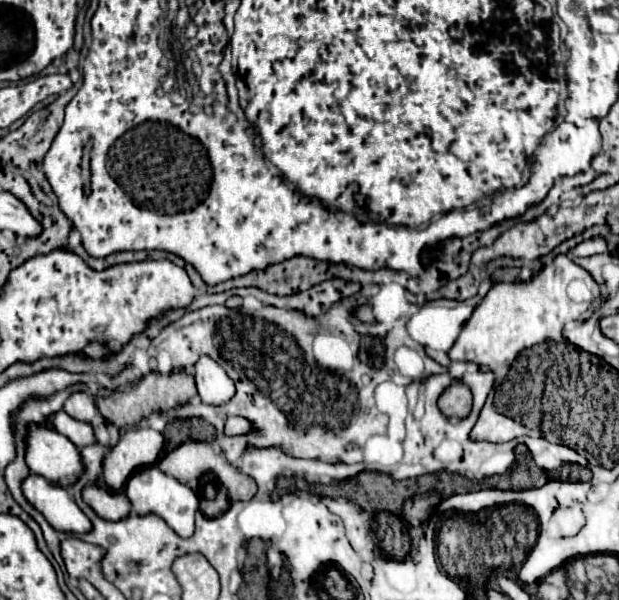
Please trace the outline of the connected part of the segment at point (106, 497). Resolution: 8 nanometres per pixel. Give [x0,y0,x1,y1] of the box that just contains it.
[83,486,131,522]

